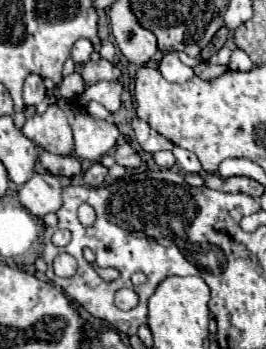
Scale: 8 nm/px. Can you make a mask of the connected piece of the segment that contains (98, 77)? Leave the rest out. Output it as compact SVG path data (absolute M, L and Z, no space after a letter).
M100 59L98 63L94 61L88 61L88 65L84 65L82 69L82 79L84 79L84 85L90 87L98 81L114 81L114 79L120 79L120 71L116 69L114 63L106 61L106 59Z

